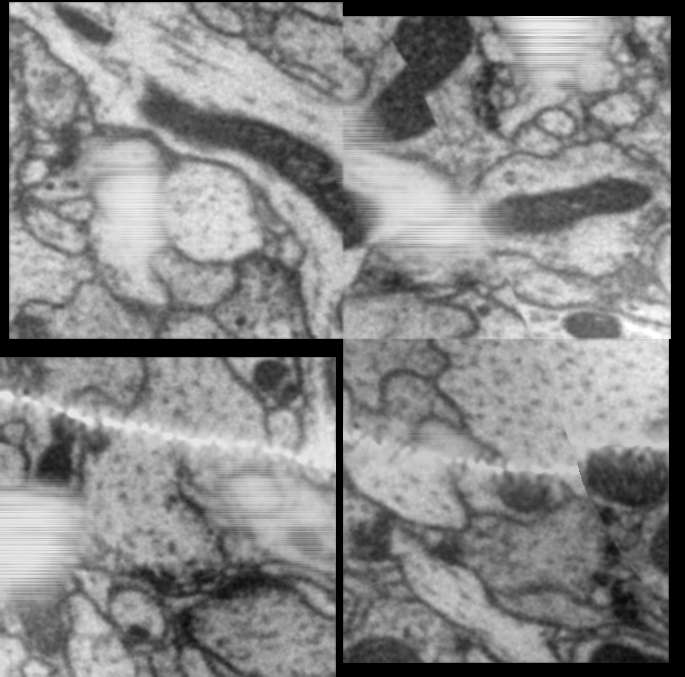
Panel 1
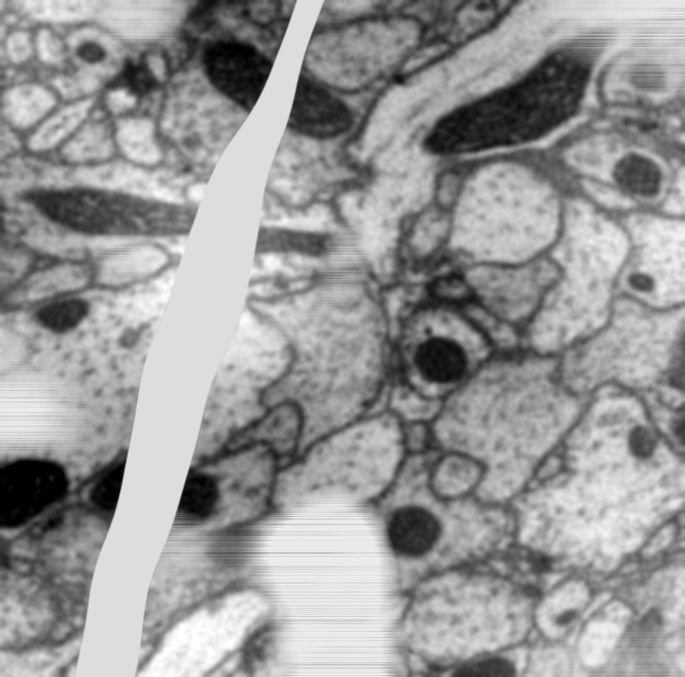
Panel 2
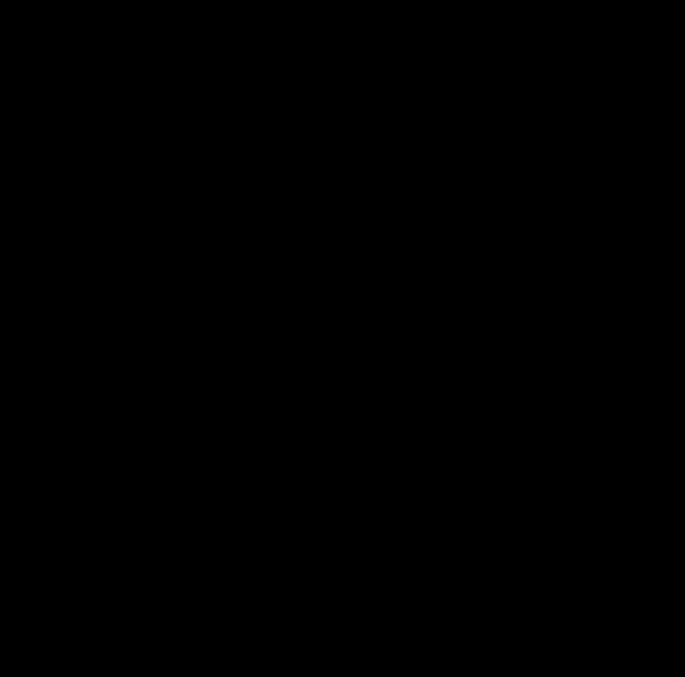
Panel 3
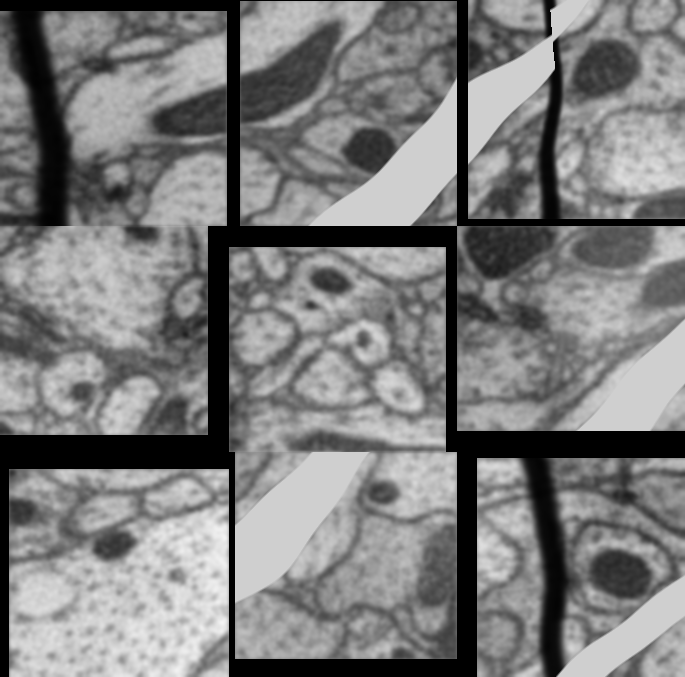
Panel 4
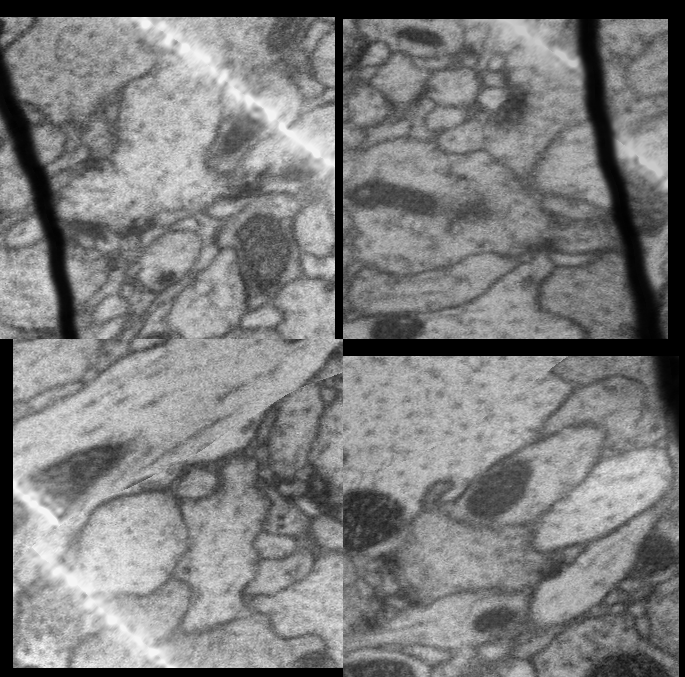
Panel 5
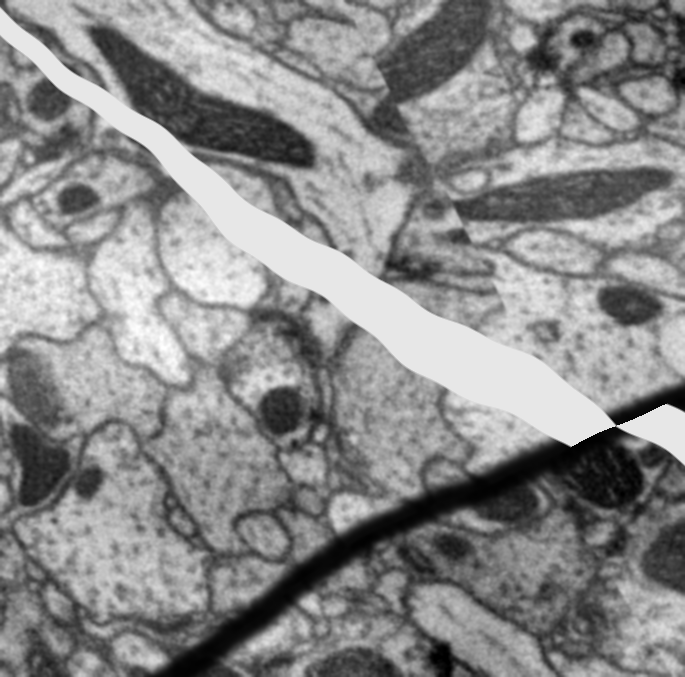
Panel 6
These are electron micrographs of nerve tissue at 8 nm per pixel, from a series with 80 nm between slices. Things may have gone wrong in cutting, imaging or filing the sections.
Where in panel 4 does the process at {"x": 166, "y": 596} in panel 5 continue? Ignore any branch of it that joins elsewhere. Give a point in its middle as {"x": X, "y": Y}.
{"x": 684, "y": 503}

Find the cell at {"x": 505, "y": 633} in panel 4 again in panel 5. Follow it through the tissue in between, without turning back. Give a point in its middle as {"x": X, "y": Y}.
{"x": 614, "y": 403}

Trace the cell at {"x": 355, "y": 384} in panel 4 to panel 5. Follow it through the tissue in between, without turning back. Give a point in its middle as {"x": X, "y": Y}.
{"x": 468, "y": 137}

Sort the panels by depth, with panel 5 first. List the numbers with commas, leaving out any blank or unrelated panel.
5, 1, 6, 2, 4

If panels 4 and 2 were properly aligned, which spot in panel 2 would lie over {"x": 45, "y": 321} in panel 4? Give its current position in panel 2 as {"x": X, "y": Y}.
{"x": 547, "y": 561}

